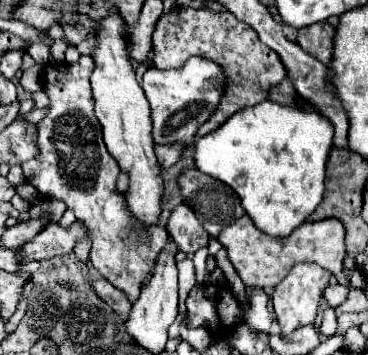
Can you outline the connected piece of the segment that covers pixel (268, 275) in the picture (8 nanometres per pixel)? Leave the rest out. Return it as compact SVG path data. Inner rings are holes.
M244 215L236 223L226 227L216 239L228 251L228 259L234 265L240 279L244 281L244 285L266 289L266 287L276 287L286 277L286 273L296 263L302 263L302 261L316 263L328 269L330 273L334 273L336 277L340 273L342 259L346 253L344 235L346 231L342 229L342 223L338 223L338 219L324 219L316 223L302 223L290 237L274 239L258 231L254 223L248 219L248 215Z

